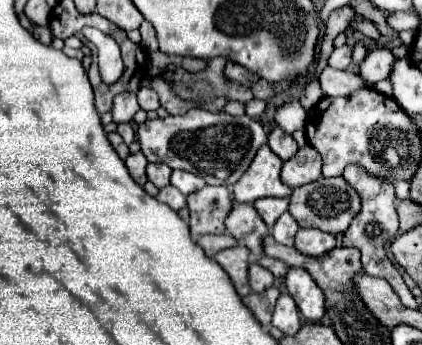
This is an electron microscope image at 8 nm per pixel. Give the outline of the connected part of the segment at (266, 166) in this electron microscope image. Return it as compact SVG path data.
M261 146L257 156L253 158L249 170L239 178L233 188L237 202L255 202L265 196L289 198L291 188L279 180L283 162L269 150L269 146Z

